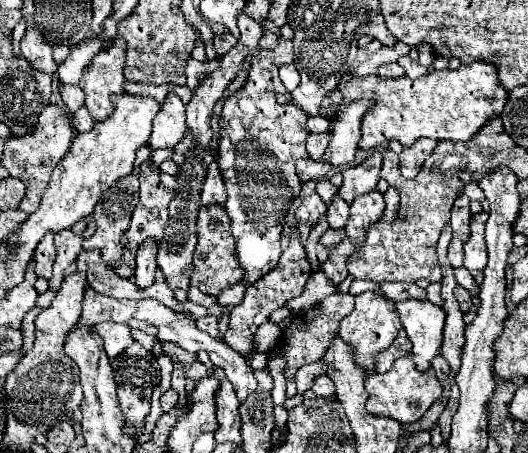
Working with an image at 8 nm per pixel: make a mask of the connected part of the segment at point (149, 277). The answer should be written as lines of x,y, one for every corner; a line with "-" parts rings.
148,239
148,243
144,243
140,249
138,249
138,255
136,255
136,273
134,273
134,279
132,283
138,287
138,289
146,289
154,283
154,271
156,271
156,253
158,253
158,247
152,239

